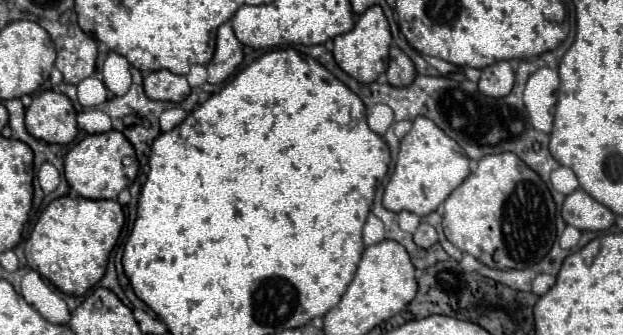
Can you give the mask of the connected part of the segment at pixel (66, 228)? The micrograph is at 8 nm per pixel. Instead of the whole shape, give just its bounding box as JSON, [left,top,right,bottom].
[25,196,123,296]

